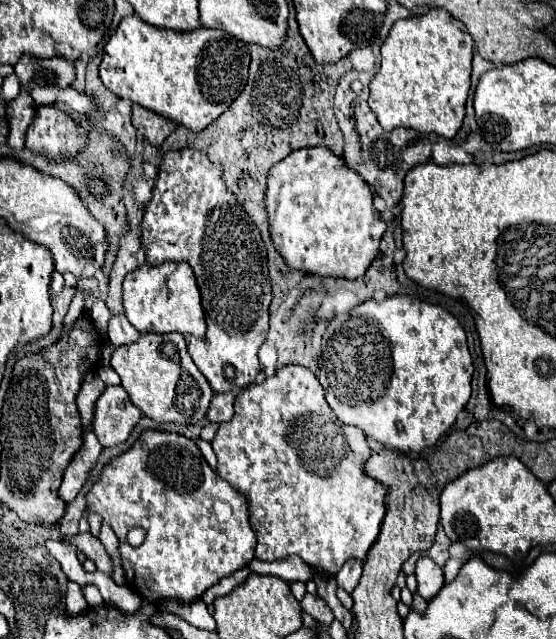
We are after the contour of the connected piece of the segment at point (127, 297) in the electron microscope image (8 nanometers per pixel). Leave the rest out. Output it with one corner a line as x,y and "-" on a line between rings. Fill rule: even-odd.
164,262
160,266
140,266
130,272
122,284
122,302
124,314
130,324
144,332
180,332
196,338
204,338
206,320
200,300
200,290
196,284
196,276
188,262

